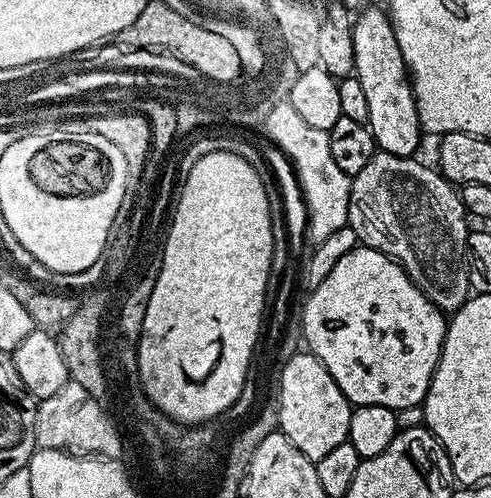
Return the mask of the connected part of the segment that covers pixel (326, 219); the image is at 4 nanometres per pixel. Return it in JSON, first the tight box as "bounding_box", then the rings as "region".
{"bounding_box":[264,102,350,245],"region":[[[282,102],[268,114],[264,124],[265,138],[274,143],[293,163],[302,190],[302,199],[306,204],[305,238],[316,245],[324,241],[336,229],[347,226],[348,201],[350,200],[350,179],[332,176],[330,150],[328,149],[329,132],[316,129],[303,120],[290,102]]]}

